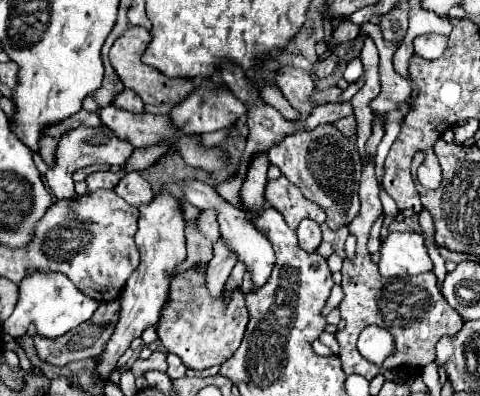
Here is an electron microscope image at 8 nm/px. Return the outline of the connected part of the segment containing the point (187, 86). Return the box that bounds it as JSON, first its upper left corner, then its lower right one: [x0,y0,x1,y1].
[109,27,195,105]

